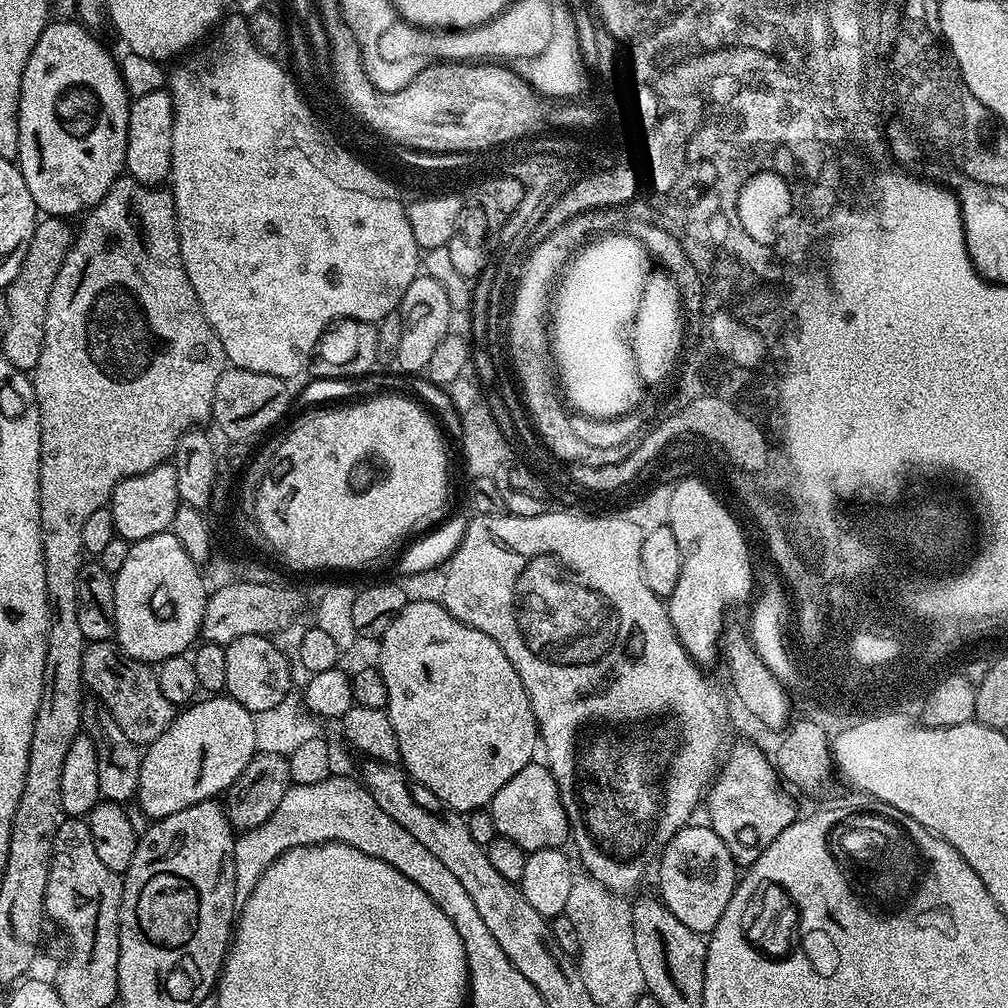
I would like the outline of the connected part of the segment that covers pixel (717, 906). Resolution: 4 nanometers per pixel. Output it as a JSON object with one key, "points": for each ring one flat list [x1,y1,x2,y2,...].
{"points":[[689,826,678,830,674,838,670,838,658,857,659,864,659,899,690,930,711,933,718,918,722,918,722,910,726,910,726,902,730,902,738,883,738,865,730,850,726,850,726,842,718,838,711,826]]}

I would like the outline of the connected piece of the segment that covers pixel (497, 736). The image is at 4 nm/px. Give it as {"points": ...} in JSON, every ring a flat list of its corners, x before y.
{"points":[[409,599,398,618,379,637,378,644,378,667,386,682,386,711,390,726,394,726,394,738,398,738,399,763,404,771,456,812,467,814,487,809,494,794,522,766,533,763,532,755,538,752,536,715,510,658,506,658,494,638,463,624,438,601]]}

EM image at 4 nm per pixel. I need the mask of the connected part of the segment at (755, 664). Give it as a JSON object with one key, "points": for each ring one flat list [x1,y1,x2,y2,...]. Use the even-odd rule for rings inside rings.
{"points":[[732,622,725,623,722,633,722,664,723,660,725,666,728,667,732,688,736,691,741,706,760,724,765,724,768,728,787,729,790,717,793,715,793,713,791,714,792,710,794,712,794,704,790,699,789,690,759,657,743,623,742,625,732,624]]}

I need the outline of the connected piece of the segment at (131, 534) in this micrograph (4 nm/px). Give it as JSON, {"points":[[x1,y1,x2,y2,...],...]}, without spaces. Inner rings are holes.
{"points":[[165,462,142,474,134,474,118,482,112,491,110,507,116,535,123,540,135,542,159,532,167,532,172,527,174,514,180,509,181,503,175,463]]}

